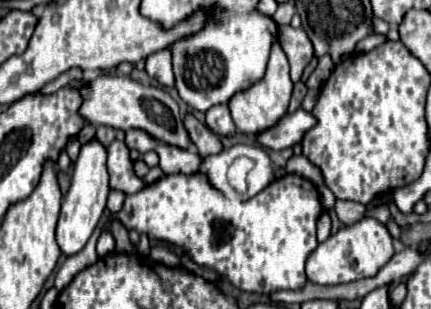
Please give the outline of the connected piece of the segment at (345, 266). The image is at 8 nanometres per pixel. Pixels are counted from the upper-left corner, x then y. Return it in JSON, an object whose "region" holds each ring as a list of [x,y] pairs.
{"region":[[[364,217],[360,223],[352,227],[342,227],[338,233],[330,235],[328,241],[320,243],[316,251],[312,251],[312,257],[308,257],[306,275],[308,281],[316,285],[350,283],[376,275],[378,269],[392,259],[392,255],[394,255],[394,241],[388,227],[374,217]]]}

